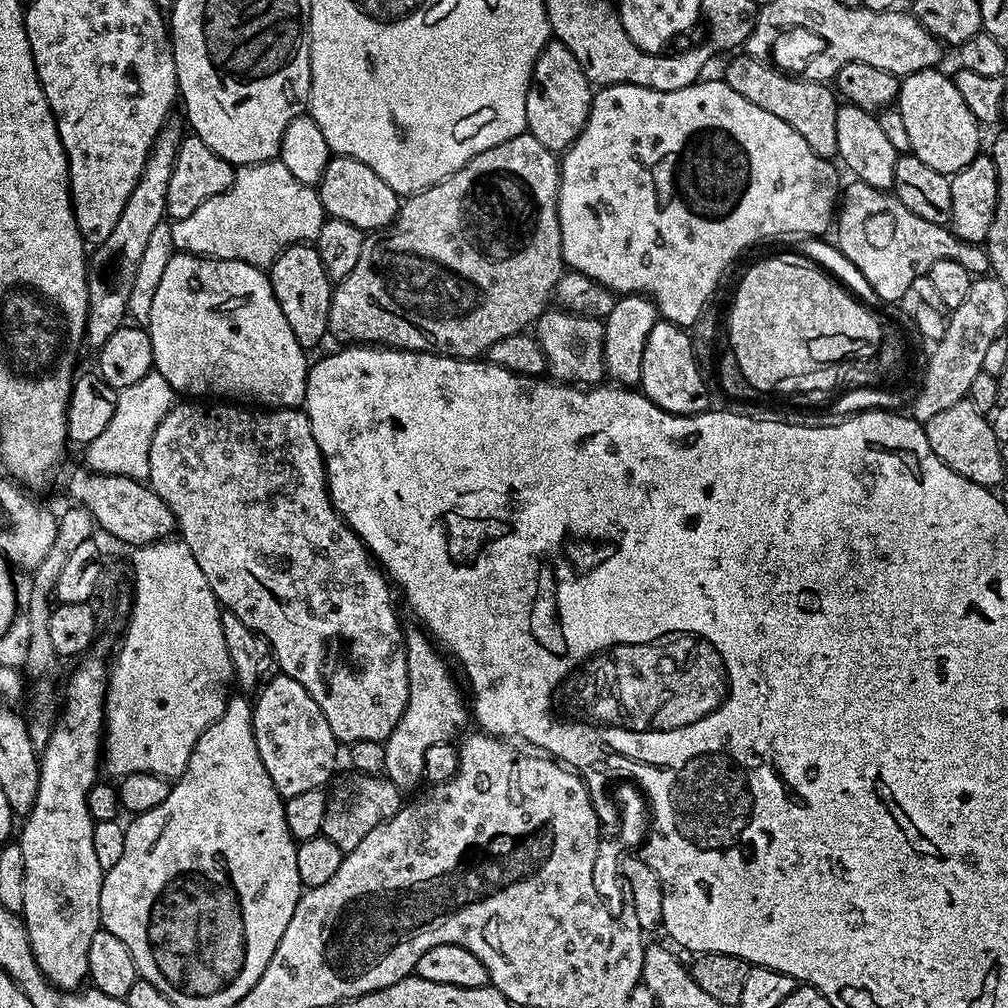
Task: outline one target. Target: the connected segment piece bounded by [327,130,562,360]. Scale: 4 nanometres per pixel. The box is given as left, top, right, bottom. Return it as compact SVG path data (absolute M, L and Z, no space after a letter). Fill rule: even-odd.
M525 130L521 136L510 138L498 146L478 154L465 168L458 170L453 176L447 176L442 182L430 186L424 192L415 193L411 199L400 205L400 212L394 222L395 228L398 228L396 237L385 238L384 248L377 250L376 258L372 244L366 242L362 246L362 252L358 257L358 262L354 265L354 270L333 287L332 300L329 303L327 335L334 341L337 336L348 336L348 328L352 328L352 332L356 332L356 300L376 300L376 303L396 309L401 315L416 321L417 325L433 324L434 327L440 328L445 335L446 346L444 348L436 338L431 341L431 351L437 354L443 353L446 356L456 356L459 360L475 360L483 357L488 349L494 346L494 342L502 342L502 338L510 338L510 334L525 331L529 325L539 320L540 315L549 307L556 291L556 283L562 273L560 219L556 213L556 194L559 191L560 166L557 157L546 146L542 146L542 142L538 142L538 138L534 138Z

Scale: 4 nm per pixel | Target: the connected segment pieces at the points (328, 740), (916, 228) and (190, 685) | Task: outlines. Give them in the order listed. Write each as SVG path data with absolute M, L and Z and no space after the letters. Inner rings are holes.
M276 674L270 680L259 689L257 700L252 704L252 729L262 766L266 766L266 774L270 774L274 786L285 798L324 788L336 768L338 749L336 735L330 730L330 722L326 722L326 714L318 702L310 698L302 682L283 674Z
M852 182L849 188L847 185L843 189L842 199L838 204L838 215L834 220L835 232L835 246L858 268L881 302L902 299L907 294L908 287L919 276L920 279L927 277L930 266L934 266L936 260L955 260L973 274L983 273L986 268L986 252L983 247L957 239L943 224L926 222L916 214L910 214L910 210L906 210L906 206L902 206L902 202L897 200L895 195L879 188L872 188L869 184Z
M169 538L160 540L156 544L145 544L137 547L132 556L132 580L136 583L136 597L131 597L131 609L127 613L128 629L124 632L124 641L120 644L120 649L116 652L116 661L113 659L108 673L108 693L104 699L104 734L102 737L102 764L105 769L116 775L116 778L123 778L128 775L142 773L152 773L163 778L178 778L186 770L190 762L190 754L202 738L205 730L212 725L216 719L224 712L224 707L228 704L230 689L228 680L233 679L232 663L230 654L226 650L226 638L222 630L220 614L222 605L216 599L214 590L210 590L210 582L206 582L206 574L198 570L198 562L194 562L194 554L190 554L190 546L186 546L179 538Z

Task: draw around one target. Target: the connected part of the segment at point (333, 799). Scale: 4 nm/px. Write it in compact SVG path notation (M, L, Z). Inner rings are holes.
M351 774L336 789L328 792L328 805L326 806L326 818L324 819L323 835L326 839L334 842L346 854L374 830L374 826L384 824L391 816L402 807L402 792L395 787L387 778L380 774Z

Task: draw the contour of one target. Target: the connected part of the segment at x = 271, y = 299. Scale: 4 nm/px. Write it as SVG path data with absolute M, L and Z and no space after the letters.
M177 251L166 262L166 270L162 270L162 278L154 290L146 329L153 348L152 367L170 382L177 394L185 392L188 398L223 398L264 410L300 408L304 403L310 360L304 357L305 348L296 340L279 308L269 273L263 267Z

